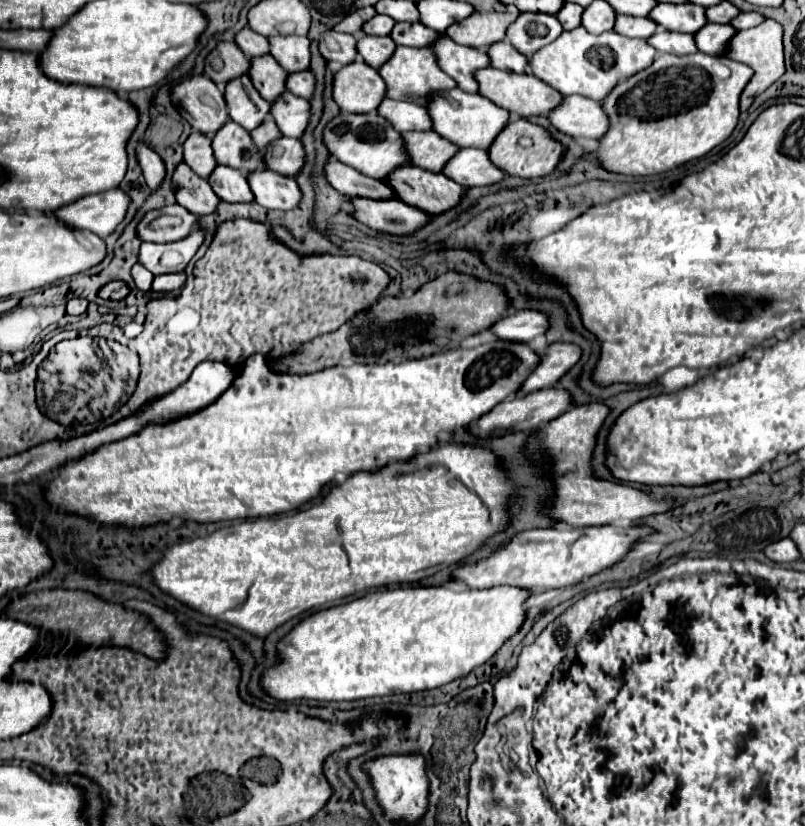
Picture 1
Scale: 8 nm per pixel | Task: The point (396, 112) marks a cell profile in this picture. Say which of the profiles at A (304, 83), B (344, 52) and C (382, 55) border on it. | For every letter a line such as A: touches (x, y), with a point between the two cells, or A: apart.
A: apart
B: apart
C: apart

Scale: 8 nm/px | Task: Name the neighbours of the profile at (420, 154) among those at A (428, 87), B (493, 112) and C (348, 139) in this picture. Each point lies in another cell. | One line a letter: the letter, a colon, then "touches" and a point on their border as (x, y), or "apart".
A: apart
B: touches (446, 138)
C: touches (405, 148)

